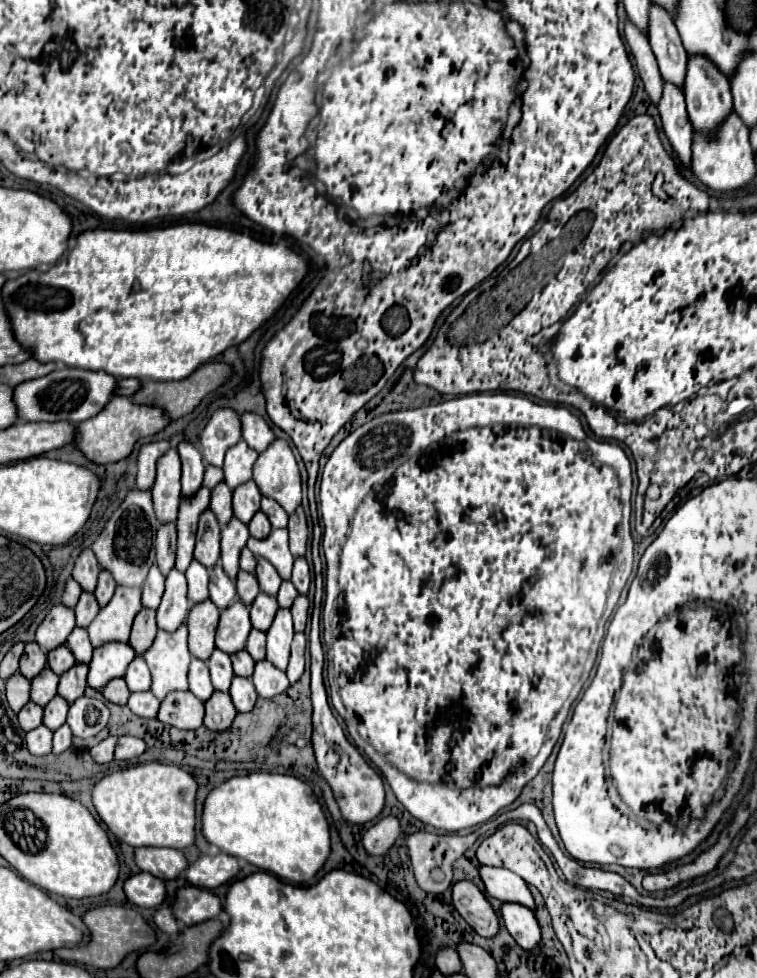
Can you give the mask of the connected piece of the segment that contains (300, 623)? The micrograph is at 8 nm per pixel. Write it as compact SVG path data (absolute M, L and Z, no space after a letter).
M298 595L292 605L292 619L294 619L294 631L304 631L306 617L308 617L308 599L306 595Z

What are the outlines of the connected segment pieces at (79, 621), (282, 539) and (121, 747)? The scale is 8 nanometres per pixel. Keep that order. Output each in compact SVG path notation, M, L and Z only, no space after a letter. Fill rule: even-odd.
M82 591L80 599L78 599L78 605L74 607L76 611L76 625L78 627L88 627L88 623L96 617L96 611L98 611L98 601L94 597L94 593L88 593L88 591Z
M272 529L266 539L248 539L246 545L254 555L268 559L282 579L290 579L292 573L292 559L294 555L288 549L288 531L286 529Z
M118 737L114 759L118 759L118 761L134 759L134 757L140 757L144 751L146 751L146 743L142 739L138 739L138 737Z

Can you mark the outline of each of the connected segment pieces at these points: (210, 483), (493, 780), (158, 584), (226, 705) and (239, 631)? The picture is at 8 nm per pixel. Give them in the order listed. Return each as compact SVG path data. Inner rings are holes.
M206 465L206 471L204 471L204 485L206 485L208 489L212 489L212 487L214 487L214 483L224 481L222 477L224 477L224 473L222 473L222 469L220 469L220 467Z
M503 391L471 393L456 396L456 399L450 399L450 401L418 407L418 409L408 409L408 411L394 411L394 413L376 417L364 423L362 427L354 429L332 451L332 455L328 457L324 465L319 494L324 524L322 549L326 560L323 610L336 610L340 589L344 595L344 609L346 609L344 621L338 621L340 635L336 637L332 645L332 653L334 653L332 663L334 663L338 685L332 682L329 684L331 703L338 714L344 718L353 743L380 769L380 773L392 787L396 799L410 811L412 817L416 817L418 821L426 825L432 825L442 831L458 831L458 829L486 823L500 809L508 807L520 795L522 787L530 779L534 779L538 769L546 763L556 739L559 739L561 735L564 719L568 718L573 703L579 698L593 670L604 639L596 639L597 629L604 627L606 633L606 626L610 621L608 619L613 616L610 613L617 606L624 583L632 573L635 545L630 527L633 487L631 463L620 445L596 440L586 436L578 417L574 417L565 406L543 402L534 403L526 395ZM492 423L518 423L524 427L486 427ZM384 481L388 481L388 491L372 491L372 495L366 497L366 493L370 493L374 485Z
M156 563L150 567L148 577L142 585L142 605L156 609L160 605L160 595L164 593L164 575L156 567Z
M214 691L208 701L204 701L204 725L214 731L224 731L232 725L232 719L236 715L236 709L232 705L232 699L228 693Z
M234 601L220 613L220 623L216 629L216 647L232 655L232 651L244 649L244 639L252 629L248 607L240 601Z

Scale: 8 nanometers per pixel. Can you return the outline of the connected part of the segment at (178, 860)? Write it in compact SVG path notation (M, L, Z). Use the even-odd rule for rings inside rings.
M136 847L134 849L136 865L160 879L174 879L178 877L184 867L188 865L184 855L178 849L162 849L162 847Z

